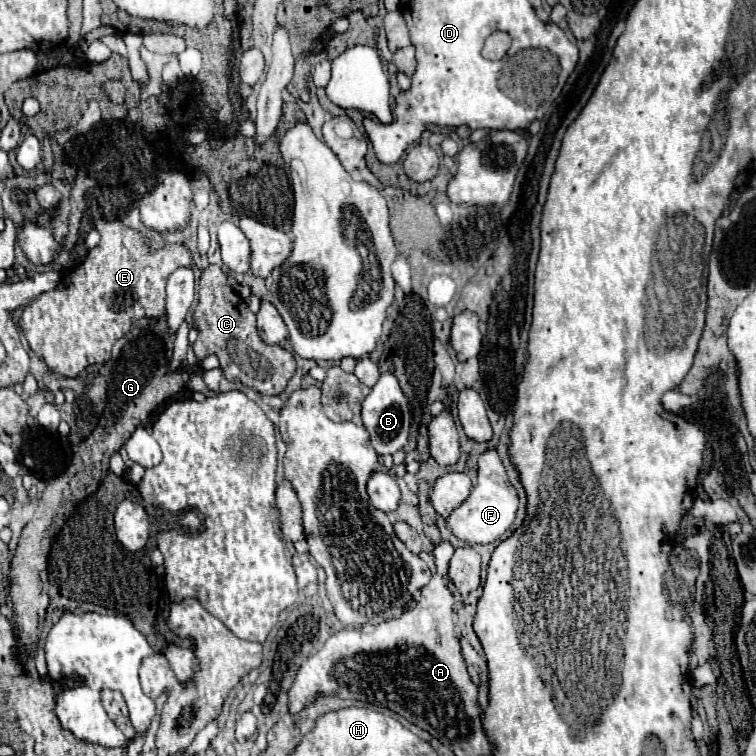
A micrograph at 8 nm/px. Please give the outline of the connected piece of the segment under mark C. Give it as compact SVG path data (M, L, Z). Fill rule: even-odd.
M210 264L202 270L198 284L198 306L194 308L194 328L198 330L198 340L194 342L194 354L198 360L214 354L220 360L220 368L230 382L242 382L260 394L282 394L286 382L294 376L296 360L292 352L278 344L266 344L256 330L256 316L250 312L246 302L228 286L226 274Z

